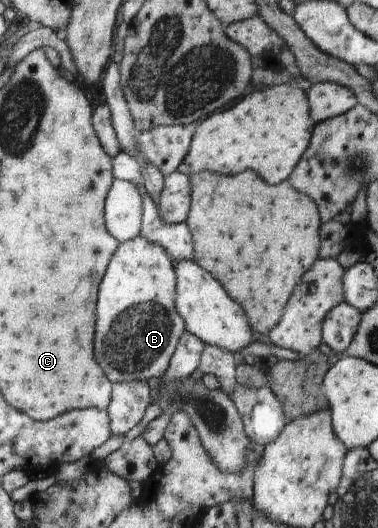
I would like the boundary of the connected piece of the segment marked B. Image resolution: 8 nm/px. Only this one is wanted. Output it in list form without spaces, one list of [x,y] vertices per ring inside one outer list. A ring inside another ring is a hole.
[[[138,236],[122,243],[111,261],[107,278],[103,280],[99,300],[99,362],[114,383],[150,381],[163,377],[173,360],[181,336],[186,332],[185,319],[177,309],[177,274],[166,248],[153,243],[146,236]]]

